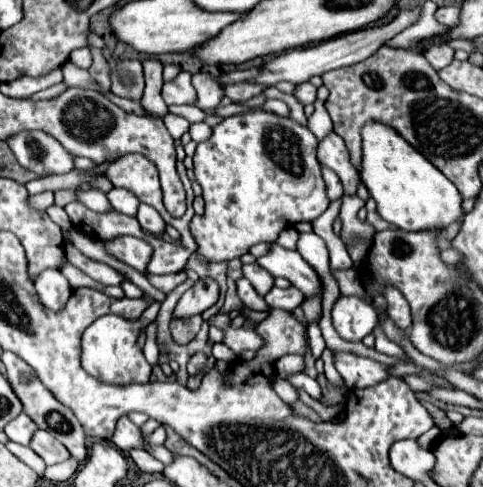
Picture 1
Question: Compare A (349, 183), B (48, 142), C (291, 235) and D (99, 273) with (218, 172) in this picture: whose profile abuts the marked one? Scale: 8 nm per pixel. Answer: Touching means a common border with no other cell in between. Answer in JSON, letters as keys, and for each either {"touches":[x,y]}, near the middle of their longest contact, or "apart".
{"A":{"touches":[316,154]},"B":"apart","C":{"touches":[282,230]},"D":"apart"}

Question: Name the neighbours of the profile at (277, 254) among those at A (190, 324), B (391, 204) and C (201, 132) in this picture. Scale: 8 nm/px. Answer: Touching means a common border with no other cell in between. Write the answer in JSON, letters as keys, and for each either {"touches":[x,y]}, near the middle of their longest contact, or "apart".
{"A":"apart","B":"apart","C":"apart"}

